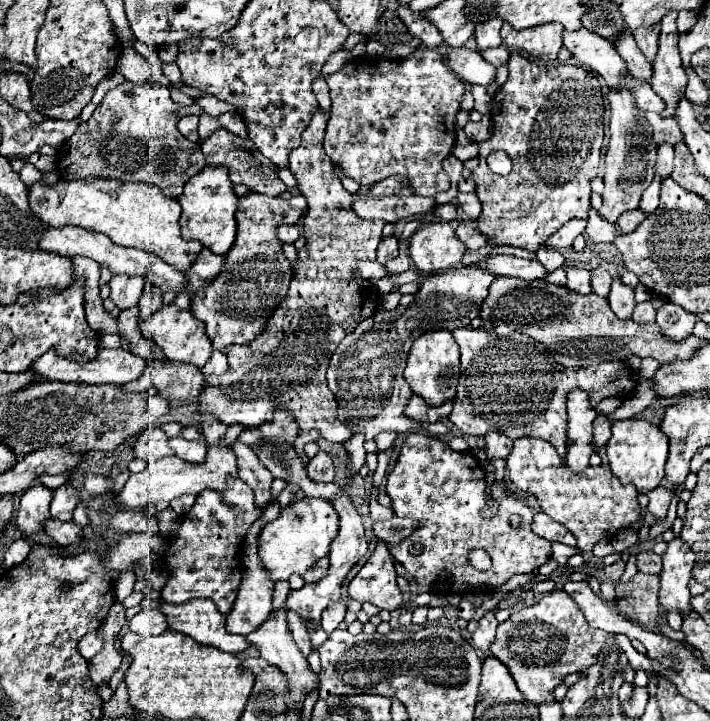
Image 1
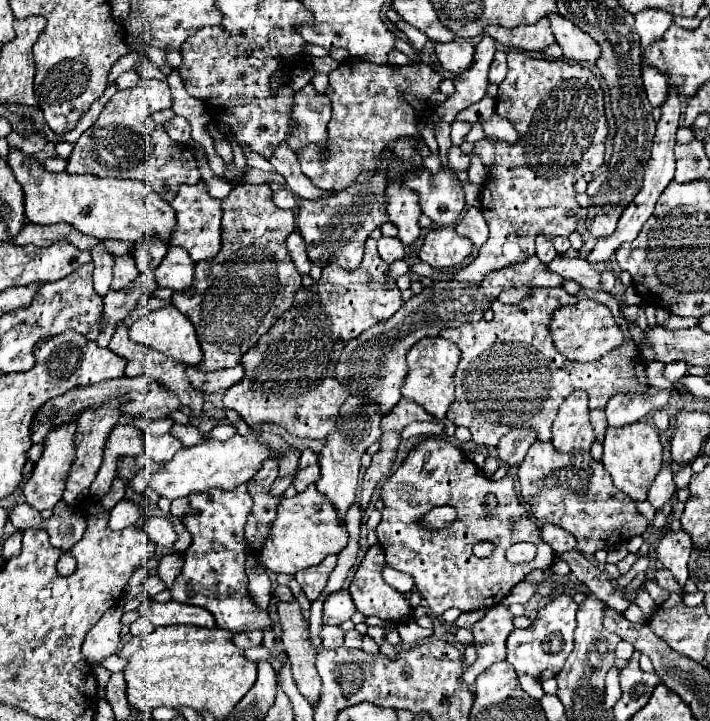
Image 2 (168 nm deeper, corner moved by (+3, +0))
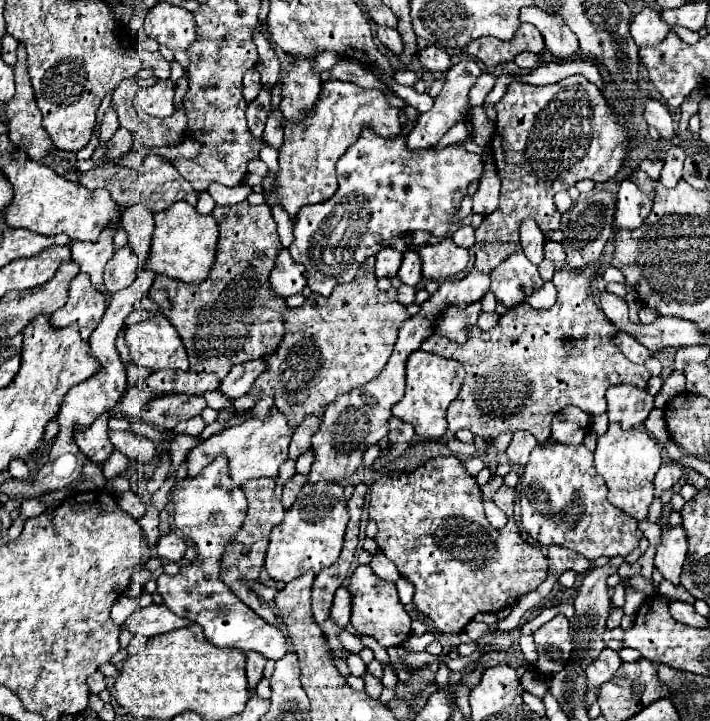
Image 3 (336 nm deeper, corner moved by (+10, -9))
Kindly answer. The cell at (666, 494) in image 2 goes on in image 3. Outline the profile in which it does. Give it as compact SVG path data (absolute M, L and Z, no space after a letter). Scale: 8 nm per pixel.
M678 462L662 464L654 478L654 498L660 498L666 490L670 490L682 478L682 468Z

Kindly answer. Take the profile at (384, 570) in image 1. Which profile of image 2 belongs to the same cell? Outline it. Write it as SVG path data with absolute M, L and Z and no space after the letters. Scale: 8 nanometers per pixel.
M379 545L371 547L371 549L367 551L367 555L363 557L357 573L355 573L355 579L353 579L351 585L349 585L349 593L351 593L351 597L353 597L353 603L355 603L357 611L361 611L365 617L375 615L375 617L379 617L379 619L383 619L383 621L407 623L407 621L411 619L413 609L411 609L411 605L407 603L407 599L405 599L403 593L399 593L397 589L393 589L391 585L387 585L387 583L383 581L383 577L381 577L383 565L385 565L383 549L381 549Z

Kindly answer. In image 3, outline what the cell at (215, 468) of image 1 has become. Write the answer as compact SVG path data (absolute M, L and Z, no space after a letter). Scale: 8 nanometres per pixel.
M272 408L272 418L268 422L250 418L238 426L226 428L220 434L210 436L208 440L200 442L196 448L192 448L186 456L186 474L188 476L198 476L204 466L208 466L216 456L228 458L228 470L230 470L230 480L236 486L242 486L248 480L256 480L262 476L276 478L280 464L288 458L288 444L290 444L292 432L288 428L288 420L284 414L278 412L278 408Z

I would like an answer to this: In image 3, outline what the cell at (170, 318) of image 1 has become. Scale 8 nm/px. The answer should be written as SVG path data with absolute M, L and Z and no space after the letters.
M166 316L138 322L126 328L126 344L132 360L150 370L188 370L188 356L176 328Z

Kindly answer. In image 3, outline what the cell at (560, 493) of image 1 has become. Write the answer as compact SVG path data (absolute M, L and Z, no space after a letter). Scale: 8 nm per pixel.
M550 444L550 446L536 446L532 450L532 456L528 464L524 466L524 472L520 476L518 486L518 498L520 498L520 522L522 528L540 544L560 544L566 546L578 554L582 554L586 560L596 560L602 556L628 556L642 538L642 532L638 528L638 522L608 502L608 488L604 484L604 478L594 468L594 456L592 452L580 444L580 446L566 446L566 444Z

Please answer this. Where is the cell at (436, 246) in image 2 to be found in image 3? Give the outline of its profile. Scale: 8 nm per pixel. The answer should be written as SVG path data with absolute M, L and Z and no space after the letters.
M444 238L436 244L426 244L420 248L422 276L426 280L448 280L462 272L468 264L468 250L454 244L452 238Z

